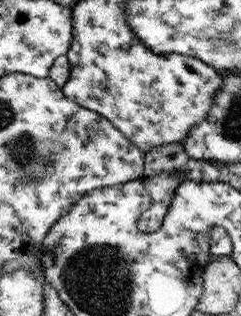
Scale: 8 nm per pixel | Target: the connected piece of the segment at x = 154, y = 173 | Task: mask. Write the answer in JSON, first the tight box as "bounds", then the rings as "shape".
{"bounds":[139,143,205,233],"shape":[[[171,143],[161,147],[152,148],[151,151],[144,153],[144,174],[141,181],[146,185],[152,200],[147,211],[140,216],[139,229],[141,232],[150,233],[159,230],[164,216],[168,213],[173,197],[177,194],[177,187],[181,182],[189,178],[201,180],[205,176],[205,161],[191,159],[185,152],[185,147],[178,143]]]}

